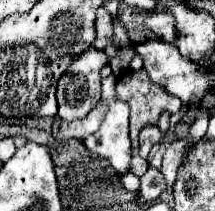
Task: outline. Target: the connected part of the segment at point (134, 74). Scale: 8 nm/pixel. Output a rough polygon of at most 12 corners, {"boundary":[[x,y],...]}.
{"boundary":[[143,69],[117,79],[117,95],[131,107],[131,169],[149,169],[139,157],[139,131],[182,102],[157,87]]}

